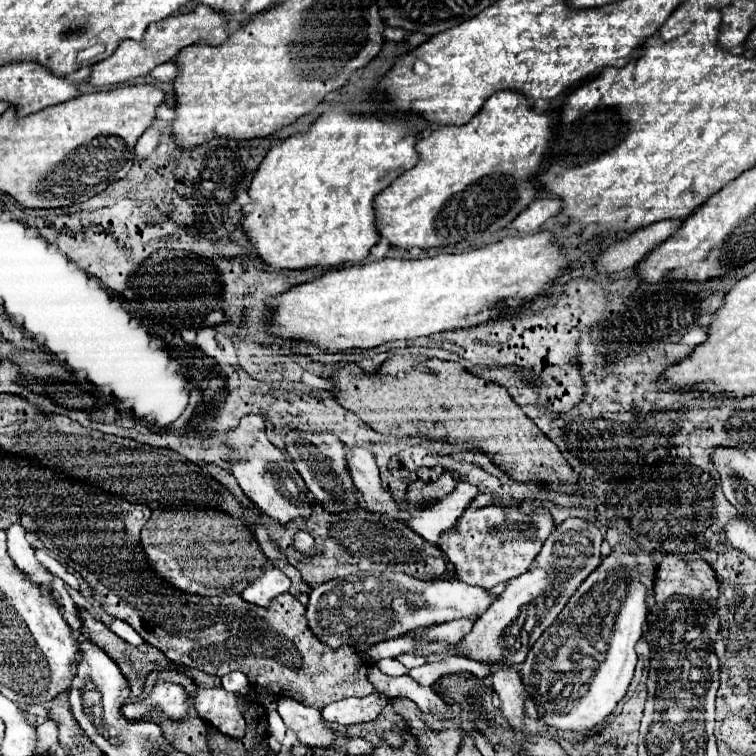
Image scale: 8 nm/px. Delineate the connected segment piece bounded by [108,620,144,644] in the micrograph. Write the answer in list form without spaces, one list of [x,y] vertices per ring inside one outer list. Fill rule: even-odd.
[[[112,620],[112,622],[108,624],[108,628],[112,628],[120,638],[124,638],[124,640],[130,642],[130,644],[142,644],[142,642],[144,642],[142,636],[140,636],[130,624],[126,624],[126,622],[122,622],[122,620]]]

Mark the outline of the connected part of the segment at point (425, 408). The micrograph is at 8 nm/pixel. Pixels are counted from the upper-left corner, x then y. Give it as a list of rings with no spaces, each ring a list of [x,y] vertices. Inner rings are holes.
[[[394,358],[392,364],[386,362],[384,374],[362,374],[356,364],[348,364],[338,370],[334,384],[336,400],[384,436],[424,436],[458,444],[462,450],[480,450],[516,482],[536,482],[552,488],[560,482],[580,480],[556,444],[536,428],[506,388],[472,376],[458,362]]]

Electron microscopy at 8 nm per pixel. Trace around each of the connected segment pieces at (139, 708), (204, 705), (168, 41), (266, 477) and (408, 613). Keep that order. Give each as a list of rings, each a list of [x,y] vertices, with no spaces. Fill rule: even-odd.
[[[158,682],[144,702],[126,704],[122,708],[122,712],[128,720],[140,720],[152,710],[164,712],[166,716],[178,720],[178,718],[186,716],[186,712],[188,712],[188,694],[184,692],[184,688],[180,688],[176,684]]]
[[[198,688],[194,696],[194,708],[198,716],[214,726],[218,732],[230,738],[242,738],[246,732],[246,722],[240,708],[240,698],[224,688]]]
[[[198,6],[190,14],[168,16],[166,20],[150,24],[142,42],[134,42],[134,40],[120,42],[120,46],[116,48],[116,52],[110,58],[92,66],[92,72],[86,82],[92,86],[110,86],[110,84],[122,84],[122,82],[134,80],[138,76],[146,76],[158,64],[174,60],[176,54],[186,46],[192,46],[198,42],[208,42],[210,46],[224,44],[224,40],[228,38],[226,26],[228,26],[228,22],[224,20],[224,16],[220,16],[218,12],[214,12],[212,8],[206,8],[206,6]]]
[[[246,416],[246,418],[242,418],[240,428],[228,432],[232,448],[244,458],[244,460],[230,464],[230,468],[232,468],[234,478],[240,484],[242,492],[254,502],[254,506],[258,506],[262,514],[266,514],[272,520],[286,526],[298,518],[306,518],[308,514],[312,514],[314,496],[312,496],[312,492],[308,494],[308,488],[306,488],[302,476],[296,472],[296,466],[292,464],[290,456],[270,444],[264,428],[266,428],[266,424],[260,416]]]
[[[358,572],[336,578],[312,590],[306,606],[306,620],[312,632],[330,648],[344,644],[376,644],[398,638],[410,630],[430,624],[444,624],[456,618],[484,614],[494,602],[488,590],[464,582],[424,582],[402,572]]]

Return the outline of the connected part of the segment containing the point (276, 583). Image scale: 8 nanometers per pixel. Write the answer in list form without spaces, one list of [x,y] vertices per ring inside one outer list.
[[[266,562],[264,566],[260,566],[260,574],[258,574],[258,578],[254,580],[254,584],[250,584],[250,586],[242,592],[242,598],[248,600],[250,604],[268,608],[270,602],[272,602],[278,594],[288,592],[288,588],[290,588],[290,580],[288,580],[280,570],[276,570],[270,562]]]

